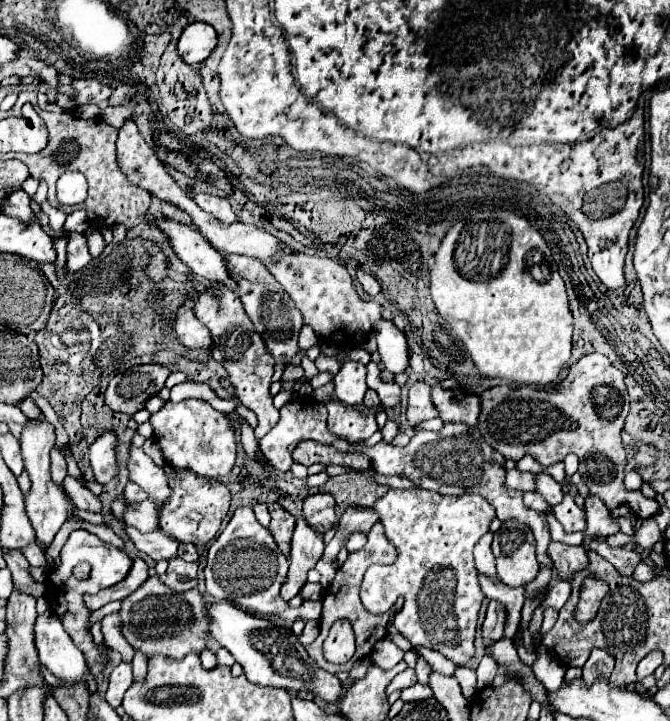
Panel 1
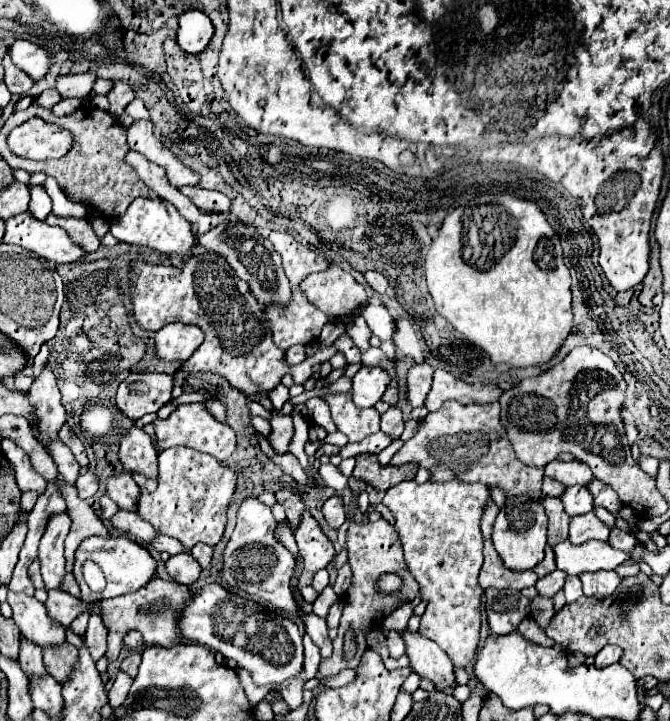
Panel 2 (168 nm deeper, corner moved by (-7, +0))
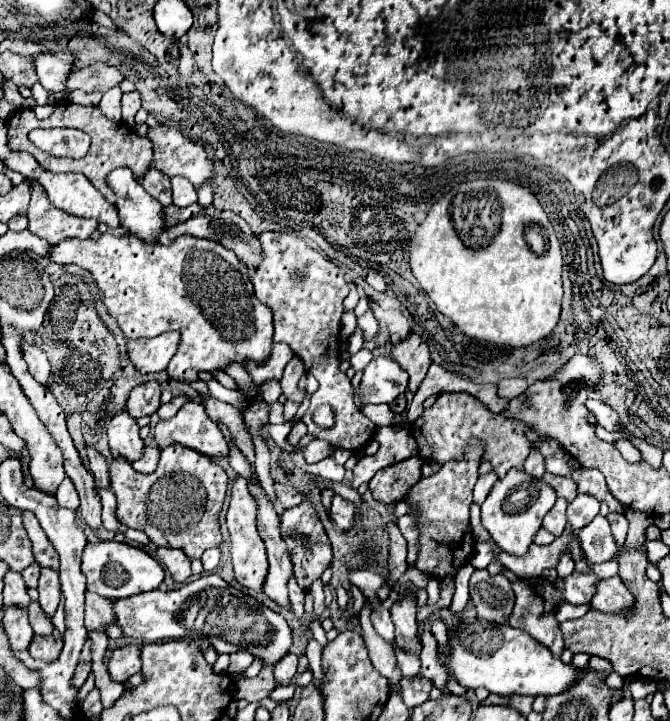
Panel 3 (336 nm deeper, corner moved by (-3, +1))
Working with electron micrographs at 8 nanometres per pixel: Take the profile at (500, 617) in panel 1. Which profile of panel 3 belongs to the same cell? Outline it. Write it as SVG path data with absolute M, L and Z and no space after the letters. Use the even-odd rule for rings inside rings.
M474 570L470 578L470 600L476 606L478 618L506 624L512 614L514 592L508 578L492 576L488 570Z

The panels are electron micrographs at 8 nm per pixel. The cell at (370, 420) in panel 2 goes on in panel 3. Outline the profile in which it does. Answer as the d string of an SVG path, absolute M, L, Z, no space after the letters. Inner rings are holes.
M262 232L258 236L262 244L262 260L252 276L254 292L260 302L274 312L274 342L286 342L296 356L302 358L304 366L310 362L310 374L318 380L318 390L310 398L310 408L302 416L308 426L308 434L330 442L334 448L360 450L364 448L374 432L372 424L360 408L354 404L354 388L350 378L340 372L340 316L344 312L344 298L348 296L348 284L344 272L324 258L320 252L312 250L302 238L282 232ZM320 404L330 404L336 414L336 426L322 430L312 422L312 412Z

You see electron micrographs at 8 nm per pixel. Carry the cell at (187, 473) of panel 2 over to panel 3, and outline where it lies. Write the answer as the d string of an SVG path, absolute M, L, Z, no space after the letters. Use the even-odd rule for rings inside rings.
M172 444L162 450L158 468L152 474L136 472L132 464L120 456L112 460L108 474L110 490L118 500L118 522L142 530L156 546L180 548L190 560L200 560L204 550L222 542L218 514L222 510L228 476L222 466L208 456L182 444Z

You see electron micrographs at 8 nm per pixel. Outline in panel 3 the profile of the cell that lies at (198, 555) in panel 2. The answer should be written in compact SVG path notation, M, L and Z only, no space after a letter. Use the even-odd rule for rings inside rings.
M210 548L202 554L202 564L204 564L204 572L212 572L220 562L220 550L218 548Z

